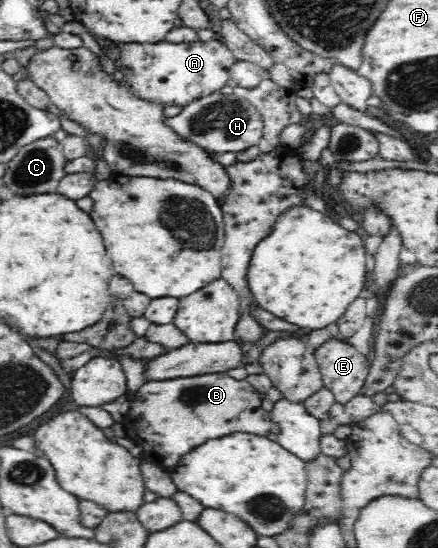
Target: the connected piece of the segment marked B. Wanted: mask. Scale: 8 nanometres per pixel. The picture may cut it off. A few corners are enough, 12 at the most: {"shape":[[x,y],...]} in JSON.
{"shape":[[226,372],[146,383],[126,436],[166,471],[208,440],[275,431]]}

